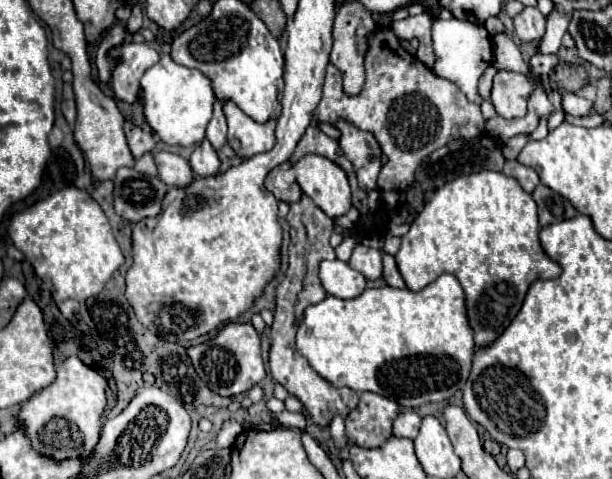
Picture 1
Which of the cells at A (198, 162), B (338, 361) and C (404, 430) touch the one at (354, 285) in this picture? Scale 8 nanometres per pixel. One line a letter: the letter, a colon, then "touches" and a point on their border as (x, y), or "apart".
A: apart
B: touches (345, 299)
C: apart

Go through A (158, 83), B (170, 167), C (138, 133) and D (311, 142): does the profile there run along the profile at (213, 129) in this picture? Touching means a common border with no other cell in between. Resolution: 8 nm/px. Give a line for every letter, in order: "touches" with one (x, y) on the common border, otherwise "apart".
A: touches (210, 118)
B: apart
C: apart
D: apart

